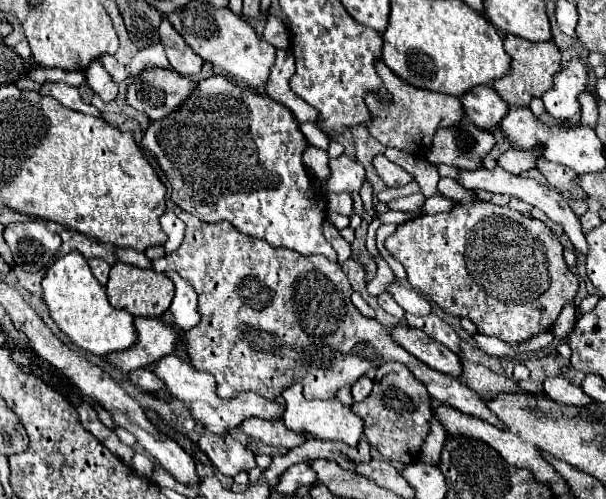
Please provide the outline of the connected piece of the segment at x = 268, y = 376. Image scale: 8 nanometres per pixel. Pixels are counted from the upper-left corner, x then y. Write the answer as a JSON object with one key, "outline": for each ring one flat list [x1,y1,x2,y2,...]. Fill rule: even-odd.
{"outline":[[177,209,177,217,185,221,187,227,183,243,173,253,153,261,153,269,157,273,177,271,195,287,199,295,201,323,185,333,187,355,195,369,207,371,215,377,219,397,229,399,237,397,239,393,253,391,261,397,275,399,291,383,301,383,307,399,335,399,339,387,353,385,359,377,367,375,367,371,377,369,387,361,399,361,407,365,407,369,427,387,435,401,487,421,499,429,507,429,489,411,487,401,481,395,471,391,461,381,455,381,455,377,443,377,441,373,435,373,431,367,423,365,399,343,395,343,381,323,363,317,349,299,353,289,337,263,319,255,299,257,299,253,291,253,289,249,273,249,263,239,239,233,227,221,205,223,197,217,191,217,191,213,183,213,181,209]]}

